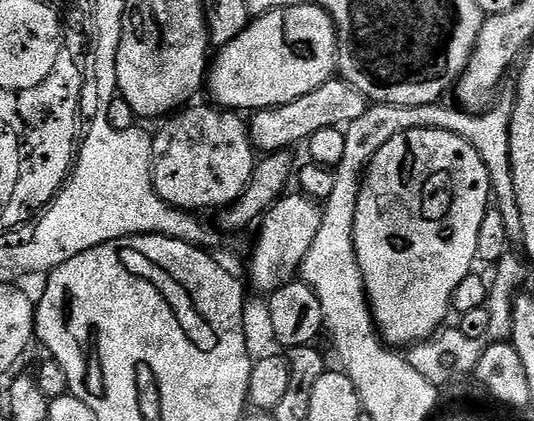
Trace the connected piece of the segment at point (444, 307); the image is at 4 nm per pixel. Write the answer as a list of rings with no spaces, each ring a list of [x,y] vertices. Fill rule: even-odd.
[[[411,128],[402,134],[394,134],[394,138],[390,138],[390,142],[382,146],[382,150],[378,150],[372,163],[368,165],[358,189],[358,206],[354,214],[354,250],[358,258],[358,266],[362,270],[364,293],[368,295],[368,307],[372,310],[376,331],[380,333],[380,338],[385,344],[411,346],[429,340],[432,335],[440,331],[447,321],[444,319],[452,312],[454,290],[458,290],[462,278],[473,275],[475,268],[472,267],[478,264],[478,230],[482,226],[482,218],[490,210],[491,196],[490,178],[486,174],[486,166],[482,158],[478,158],[478,150],[474,150],[474,146],[470,146],[470,142],[466,142],[458,134],[437,128]]]

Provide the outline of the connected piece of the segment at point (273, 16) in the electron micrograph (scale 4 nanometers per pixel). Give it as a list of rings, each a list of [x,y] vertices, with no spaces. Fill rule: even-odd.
[[[305,2],[302,6],[279,8],[257,16],[225,48],[215,53],[206,77],[207,91],[212,91],[211,99],[225,110],[235,110],[240,114],[251,114],[262,108],[277,108],[310,90],[318,90],[322,82],[333,79],[337,71],[336,27],[325,8],[316,2]]]

